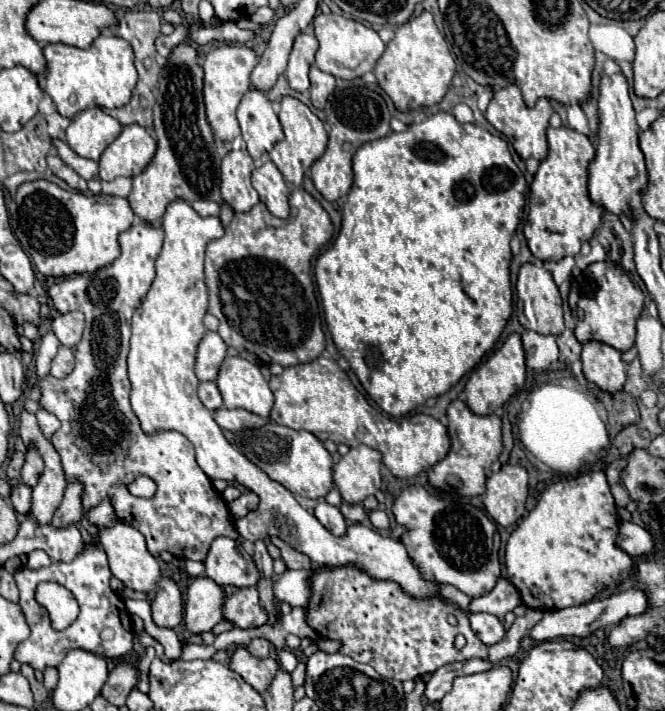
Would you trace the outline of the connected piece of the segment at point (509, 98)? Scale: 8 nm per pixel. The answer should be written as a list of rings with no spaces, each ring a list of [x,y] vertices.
[[[508,85],[508,87],[502,87],[498,91],[494,91],[494,97],[486,109],[486,119],[506,137],[510,139],[512,147],[516,149],[516,153],[522,157],[522,159],[538,159],[542,161],[548,153],[548,141],[546,141],[546,129],[548,129],[548,121],[550,121],[550,115],[552,115],[552,105],[548,99],[538,99],[536,105],[532,109],[528,109],[522,101],[522,93],[516,85]]]

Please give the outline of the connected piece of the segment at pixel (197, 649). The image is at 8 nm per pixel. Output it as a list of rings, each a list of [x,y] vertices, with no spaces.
[[[190,643],[188,647],[184,647],[182,651],[182,659],[184,661],[192,661],[192,659],[208,659],[214,655],[214,647],[204,647],[204,645],[194,645]]]

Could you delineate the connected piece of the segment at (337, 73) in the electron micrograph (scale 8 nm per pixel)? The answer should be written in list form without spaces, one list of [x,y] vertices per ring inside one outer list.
[[[334,13],[316,15],[312,21],[312,29],[320,43],[320,49],[316,53],[316,65],[322,71],[326,71],[338,79],[356,79],[368,71],[372,71],[386,47],[374,29],[370,29],[354,19],[334,15]]]

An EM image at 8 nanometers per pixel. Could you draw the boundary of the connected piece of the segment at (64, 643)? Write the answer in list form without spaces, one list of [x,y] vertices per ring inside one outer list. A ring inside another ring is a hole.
[[[84,545],[84,549],[70,563],[58,561],[58,563],[52,563],[48,567],[36,569],[36,571],[28,569],[28,567],[20,567],[14,573],[14,579],[16,579],[18,591],[20,591],[18,605],[30,627],[30,637],[26,641],[18,643],[14,659],[20,663],[32,665],[32,669],[44,671],[46,667],[58,667],[70,649],[88,649],[88,651],[100,653],[108,659],[120,659],[120,657],[124,657],[124,653],[130,653],[132,645],[134,645],[134,629],[130,623],[130,613],[128,613],[122,597],[110,589],[110,577],[112,577],[112,573],[110,573],[110,567],[106,561],[106,553],[96,545]],[[42,581],[52,581],[52,583],[64,585],[76,597],[76,601],[80,605],[78,619],[64,631],[52,629],[48,611],[42,605],[38,605],[38,601],[34,597],[36,587]]]

